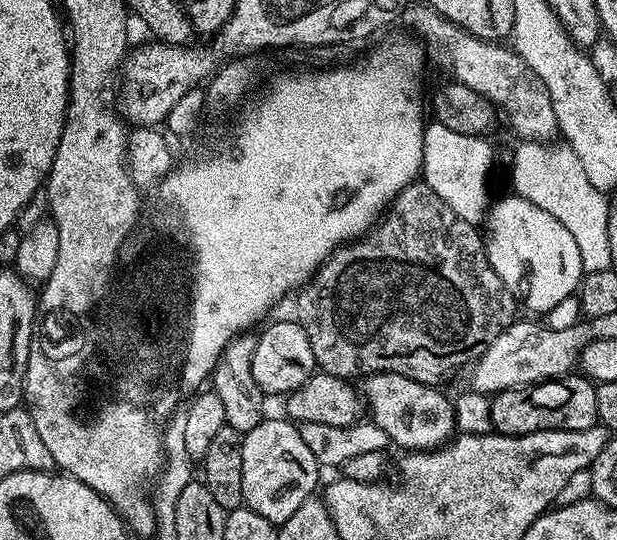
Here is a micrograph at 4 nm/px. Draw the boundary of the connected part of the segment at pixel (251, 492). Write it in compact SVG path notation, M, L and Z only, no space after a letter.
M265 417L242 438L242 492L244 505L266 516L273 524L290 520L306 499L317 493L316 481L322 467L316 461L314 452L306 448L299 429L287 417Z

